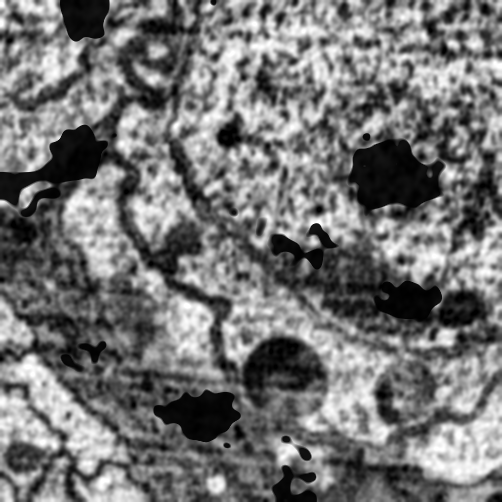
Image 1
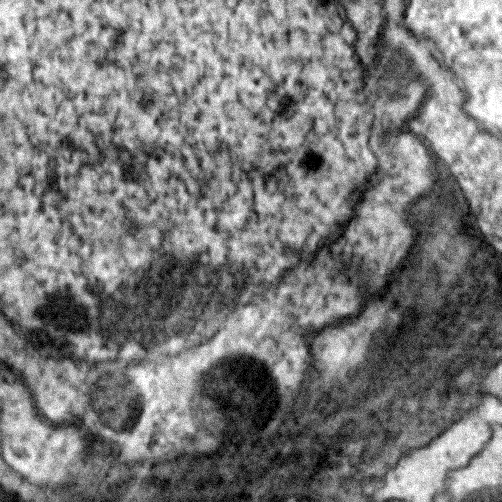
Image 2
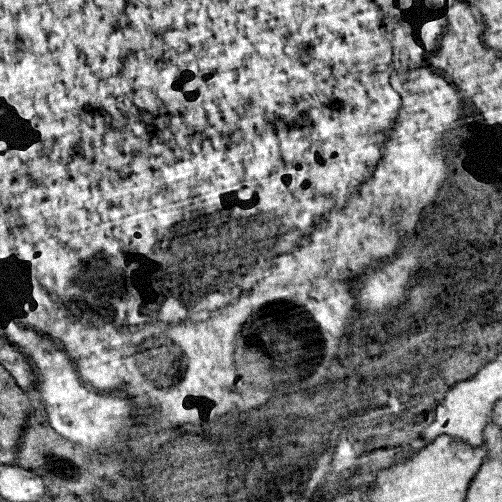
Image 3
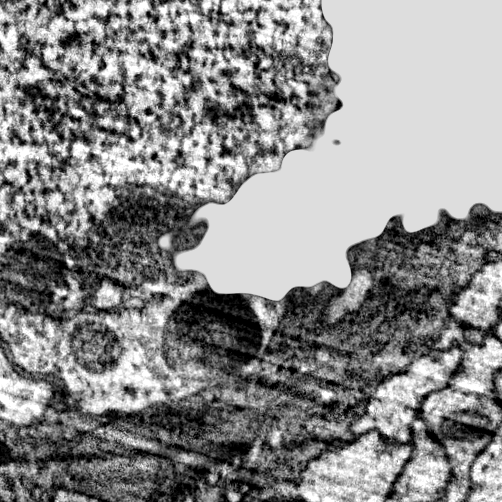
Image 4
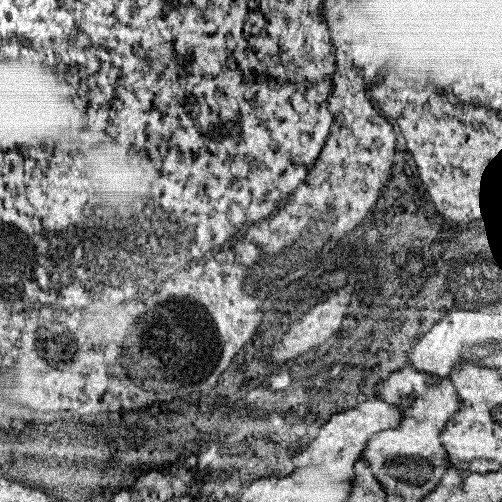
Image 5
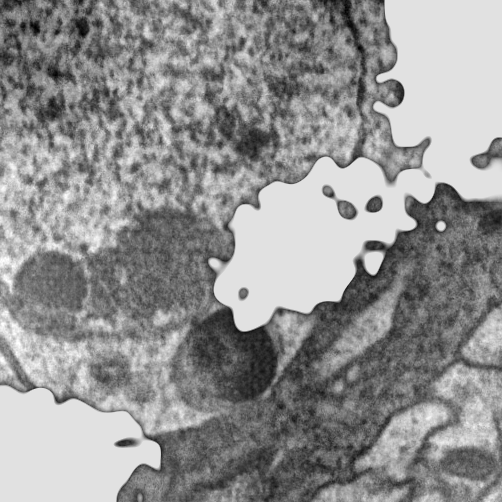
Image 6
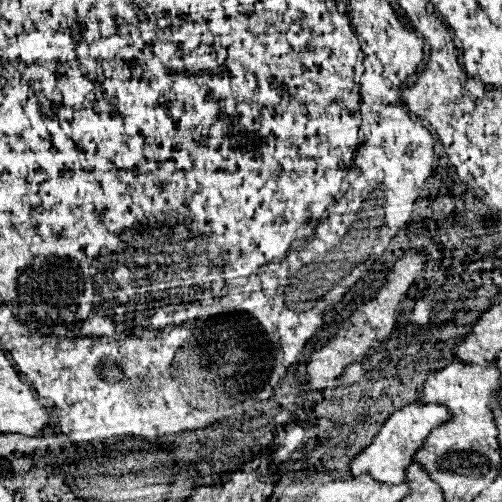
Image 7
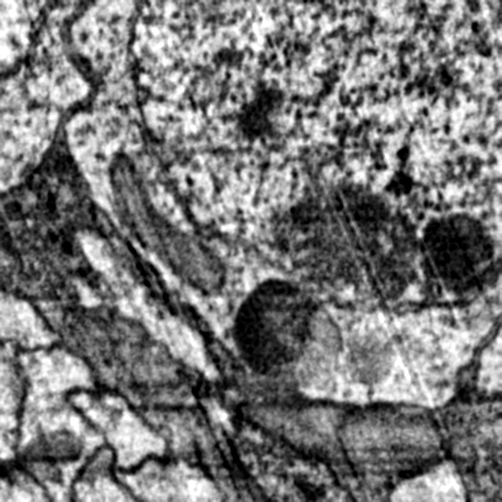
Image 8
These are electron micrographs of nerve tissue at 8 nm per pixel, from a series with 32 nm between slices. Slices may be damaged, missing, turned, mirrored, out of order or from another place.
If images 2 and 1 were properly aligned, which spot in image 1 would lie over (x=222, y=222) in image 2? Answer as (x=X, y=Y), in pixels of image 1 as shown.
(x=314, y=204)

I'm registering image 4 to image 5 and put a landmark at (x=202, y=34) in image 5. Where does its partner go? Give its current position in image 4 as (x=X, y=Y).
(x=201, y=21)

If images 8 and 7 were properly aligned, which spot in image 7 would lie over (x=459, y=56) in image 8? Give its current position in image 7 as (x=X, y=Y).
(x=37, y=91)

